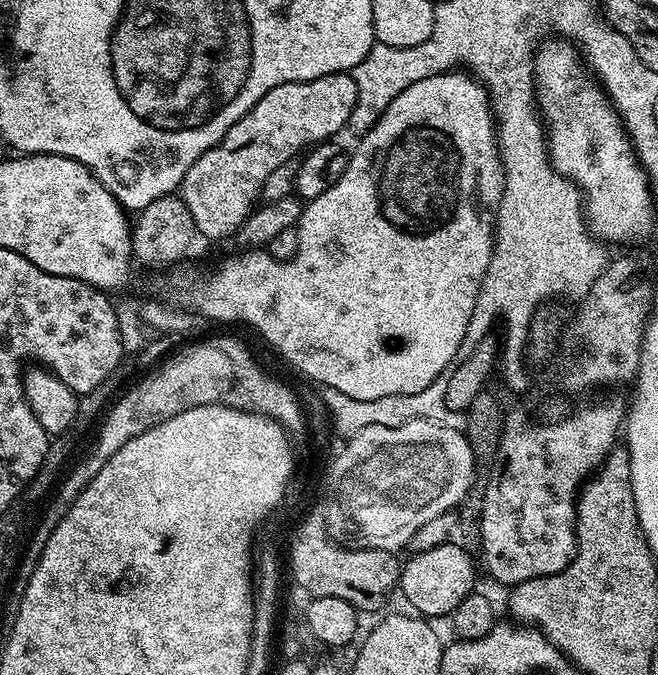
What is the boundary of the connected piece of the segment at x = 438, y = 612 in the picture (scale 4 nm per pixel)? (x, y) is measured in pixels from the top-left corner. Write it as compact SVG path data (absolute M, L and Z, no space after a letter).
M449 542L432 550L412 552L409 557L408 561L406 559L403 561L400 570L398 592L408 599L407 607L415 610L421 617L451 617L458 602L462 602L462 598L466 598L474 591L475 584L472 584L476 580L476 568L472 565L474 556L467 553L459 543Z

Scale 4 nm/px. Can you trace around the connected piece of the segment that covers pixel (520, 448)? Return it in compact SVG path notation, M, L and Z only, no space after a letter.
M588 404L585 408L580 408L577 412L569 411L563 418L555 422L539 422L540 424L528 425L520 416L509 415L504 421L503 429L500 433L500 445L496 448L496 458L489 469L490 476L483 489L482 495L483 514L480 518L480 529L483 534L482 559L488 564L496 564L496 574L502 578L507 586L515 586L522 581L530 581L536 577L552 576L560 573L569 565L576 554L576 498L584 483L597 468L604 462L604 457L613 451L618 444L618 433L622 428L622 421L626 416L625 405L620 404Z

